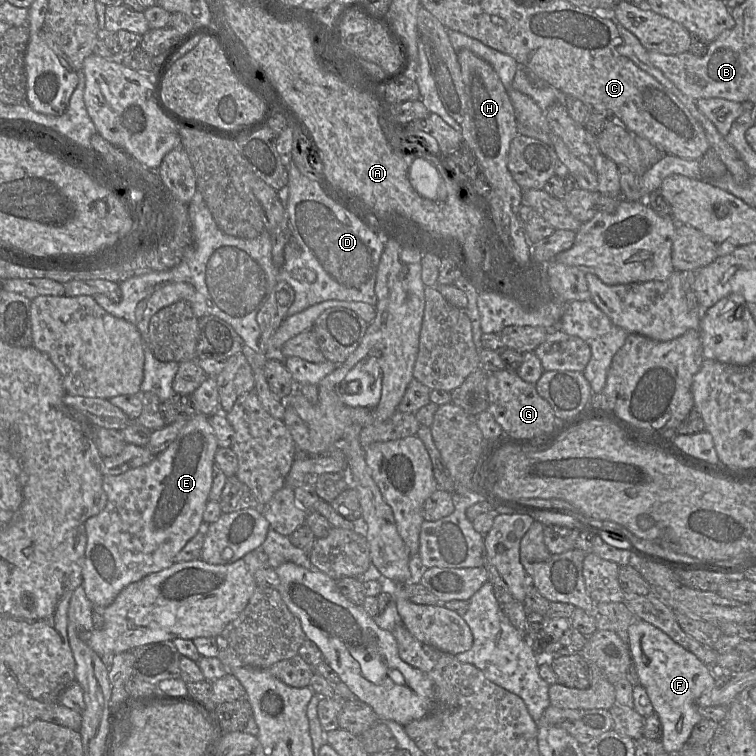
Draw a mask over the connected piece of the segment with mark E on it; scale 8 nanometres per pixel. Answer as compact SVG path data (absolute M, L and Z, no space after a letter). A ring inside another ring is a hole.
M197 413L187 421L167 449L149 464L123 474L103 477L105 506L85 522L86 545L82 569L82 585L93 605L94 628L103 624L101 610L109 606L125 587L170 567L187 542L205 528L203 513L209 500L214 457L219 447L209 418Z

